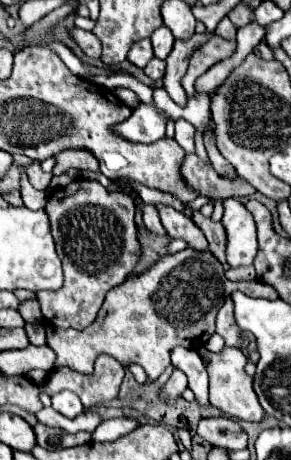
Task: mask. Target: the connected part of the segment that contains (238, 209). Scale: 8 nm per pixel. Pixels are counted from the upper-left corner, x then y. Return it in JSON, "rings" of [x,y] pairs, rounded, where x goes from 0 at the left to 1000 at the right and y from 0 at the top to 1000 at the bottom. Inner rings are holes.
{"rings":[[[770,433],[770,472],[763,489],[777,498],[777,559],[790,580],[832,580],[866,576],[887,524],[880,524],[880,485],[866,476],[866,463],[825,441],[818,433]]]}

